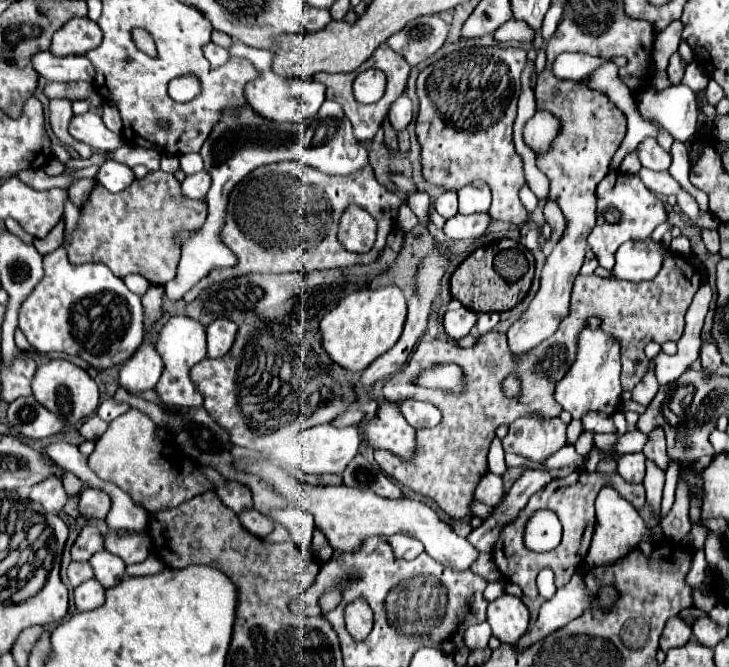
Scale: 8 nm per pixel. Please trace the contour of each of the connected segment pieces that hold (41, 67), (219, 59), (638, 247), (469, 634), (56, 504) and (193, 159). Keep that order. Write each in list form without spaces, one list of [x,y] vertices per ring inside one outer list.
[[[36,52],[30,58],[32,68],[50,82],[74,82],[74,80],[94,80],[94,68],[86,56],[66,56],[56,58],[50,52]]]
[[[212,42],[208,46],[204,46],[204,56],[210,60],[210,64],[214,68],[220,68],[230,60],[230,52],[226,48],[220,48],[220,46],[212,44]]]
[[[652,240],[626,242],[616,252],[616,264],[612,268],[612,278],[616,280],[650,280],[658,274],[662,266],[662,246]]]
[[[480,622],[480,624],[474,624],[474,626],[468,626],[468,628],[466,628],[464,642],[466,642],[466,646],[468,646],[470,650],[486,648],[490,636],[492,636],[490,624],[488,624],[488,622]]]
[[[54,474],[46,476],[42,482],[34,484],[32,490],[30,490],[30,500],[42,504],[52,514],[58,514],[64,508],[66,498],[68,496],[66,496],[66,492],[62,488],[62,482]]]
[[[184,154],[180,156],[180,168],[184,174],[200,172],[200,156],[198,154]]]

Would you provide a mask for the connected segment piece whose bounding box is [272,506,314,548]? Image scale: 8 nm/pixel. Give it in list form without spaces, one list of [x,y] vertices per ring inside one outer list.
[[[288,506],[286,510],[272,512],[272,518],[288,528],[292,540],[300,548],[308,548],[310,546],[312,532],[314,532],[314,520],[310,518],[310,514],[306,514],[304,510],[298,510],[296,506]]]

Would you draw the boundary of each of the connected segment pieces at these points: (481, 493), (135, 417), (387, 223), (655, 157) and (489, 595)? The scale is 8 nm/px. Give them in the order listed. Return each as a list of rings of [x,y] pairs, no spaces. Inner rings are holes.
[[[492,472],[484,474],[482,480],[474,488],[474,498],[478,502],[484,502],[490,508],[494,508],[494,506],[500,504],[502,494],[504,494],[504,490],[502,490],[502,478],[496,476],[496,474],[492,474]]]
[[[130,408],[126,414],[108,424],[108,430],[96,440],[94,452],[88,456],[88,466],[98,474],[98,478],[114,482],[130,494],[134,504],[148,512],[176,508],[192,496],[212,488],[198,466],[194,466],[188,458],[176,458],[176,448],[158,442],[154,430],[156,426],[150,418],[146,418],[146,414]]]
[[[278,162],[256,168],[230,192],[224,228],[220,240],[234,252],[238,264],[232,268],[212,270],[204,276],[188,294],[186,302],[192,302],[200,290],[212,282],[230,280],[238,274],[250,272],[314,272],[324,268],[352,266],[358,262],[372,262],[386,246],[386,236],[396,224],[396,212],[400,198],[380,186],[374,178],[374,170],[366,166],[358,174],[328,176],[302,162]],[[350,206],[362,206],[378,222],[378,238],[374,246],[364,254],[348,252],[338,240],[338,224],[342,212]]]
[[[646,138],[646,140],[642,140],[638,146],[636,146],[636,150],[634,150],[634,154],[640,158],[640,162],[642,162],[642,166],[644,168],[650,168],[650,170],[668,170],[668,166],[670,166],[670,154],[656,142],[656,138]]]
[[[504,578],[490,582],[490,584],[486,586],[486,600],[492,602],[492,600],[496,600],[498,596],[502,596],[502,594],[504,594],[504,584],[506,584]]]

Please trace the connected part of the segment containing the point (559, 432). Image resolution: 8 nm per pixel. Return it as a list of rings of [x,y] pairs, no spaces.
[[[528,414],[518,418],[514,424],[510,424],[510,432],[502,440],[506,452],[520,454],[528,458],[530,462],[544,462],[548,456],[552,456],[556,450],[560,450],[566,444],[566,424],[560,418],[542,418],[540,414]]]

